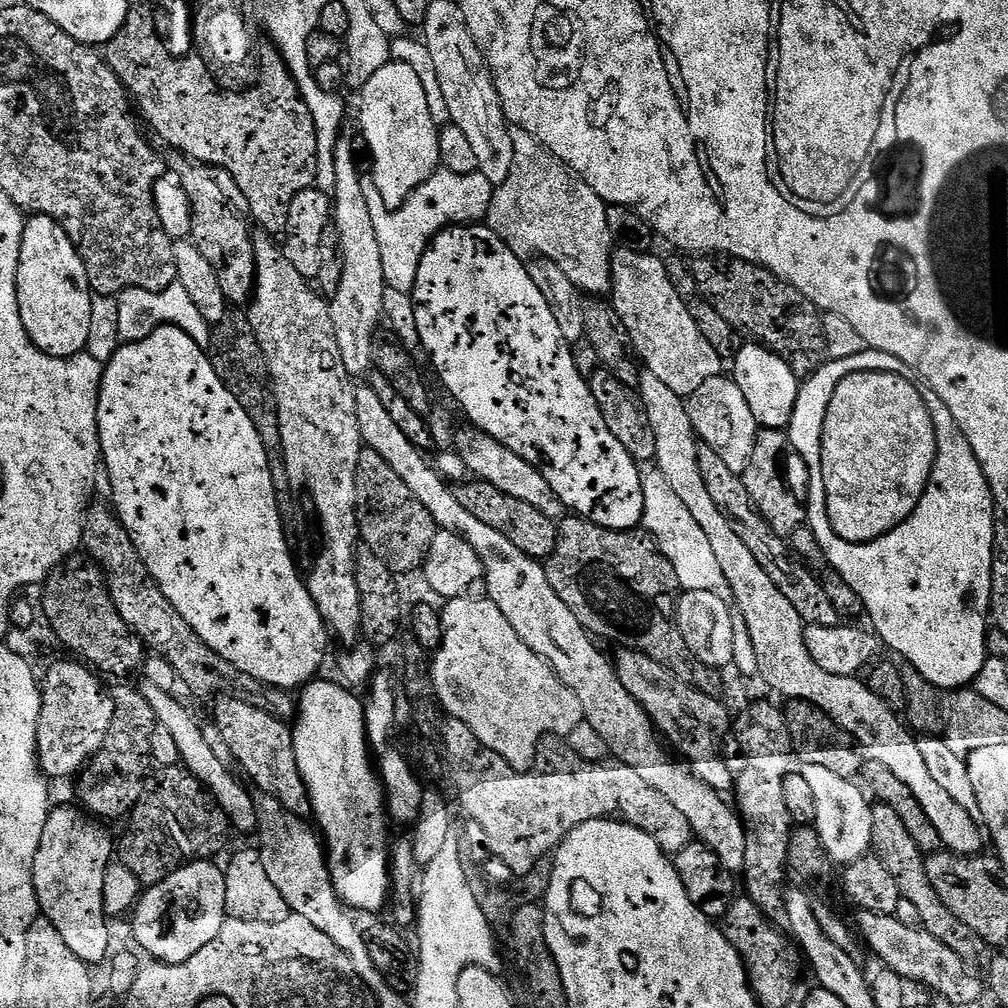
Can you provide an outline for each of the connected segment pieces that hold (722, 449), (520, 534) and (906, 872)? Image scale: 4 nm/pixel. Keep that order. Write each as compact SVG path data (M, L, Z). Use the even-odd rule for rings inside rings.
M721 374L710 378L687 399L686 407L692 428L705 445L716 451L730 470L736 475L741 475L751 463L758 439L759 424L755 414L750 410L750 404L742 388L738 386L735 379L726 377L727 375Z
M461 483L455 489L455 494L458 502L462 502L462 506L466 506L466 510L474 514L474 518L478 518L480 522L486 522L486 526L494 526L494 530L498 530L506 539L516 543L516 549L525 552L534 560L544 562L554 554L558 524L553 517L542 514L542 510L530 506L530 502L522 498L514 498L509 492L495 488L492 484L468 483Z
M879 802L872 807L872 817L874 818L873 851L886 866L888 876L900 880L901 884L898 890L902 894L901 899L912 903L920 911L920 923L924 931L929 932L934 938L938 938L946 946L950 946L950 950L954 950L966 962L973 962L972 960L978 959L986 951L984 939L978 934L974 934L974 930L970 930L970 926L961 922L949 910L946 902L942 902L942 898L938 898L938 890L934 890L934 886L924 869L925 853L921 852L914 842L906 824L902 822L902 818L899 818L890 806Z

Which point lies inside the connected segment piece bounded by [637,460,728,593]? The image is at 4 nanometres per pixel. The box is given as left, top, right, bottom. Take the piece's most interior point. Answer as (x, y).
(676, 532)

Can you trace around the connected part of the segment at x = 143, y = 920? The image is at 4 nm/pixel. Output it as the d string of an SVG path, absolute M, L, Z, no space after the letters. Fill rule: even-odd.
M194 860L141 895L131 917L136 940L161 964L185 964L202 946L214 942L228 912L225 869L216 862ZM136 916L136 917L135 917Z

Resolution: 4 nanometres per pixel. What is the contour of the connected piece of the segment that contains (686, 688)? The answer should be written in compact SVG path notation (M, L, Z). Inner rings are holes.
M621 648L621 652L614 656L614 663L622 686L626 686L628 693L642 705L645 714L666 738L677 738L677 744L687 754L689 761L709 762L704 778L713 789L719 792L731 791L734 774L726 763L717 760L720 742L732 730L732 716L729 716L722 704L724 702L717 697L702 694L693 684L674 675L669 668L654 662L654 658L634 648Z

